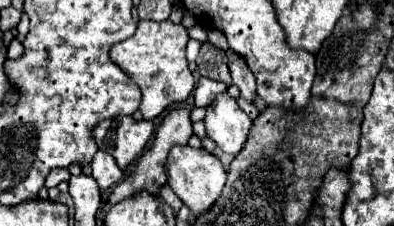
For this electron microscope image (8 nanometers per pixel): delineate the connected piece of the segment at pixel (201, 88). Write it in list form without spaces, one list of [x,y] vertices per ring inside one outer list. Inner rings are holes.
[[[200,78],[198,86],[196,86],[196,92],[194,92],[194,104],[196,106],[208,106],[216,94],[222,94],[226,92],[226,84],[224,82],[216,82],[216,80],[210,80],[210,78]]]

